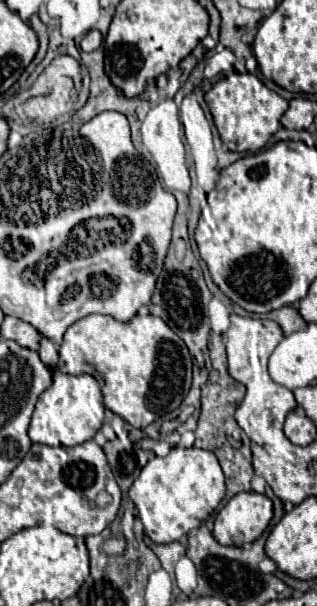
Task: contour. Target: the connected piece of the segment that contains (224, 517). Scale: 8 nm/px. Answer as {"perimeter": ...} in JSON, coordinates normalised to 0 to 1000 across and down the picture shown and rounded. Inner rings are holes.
{"perimeter":[[[782,810],[738,817],[681,850],[669,883],[694,899],[763,901],[808,893],[858,860],[858,827]]]}

